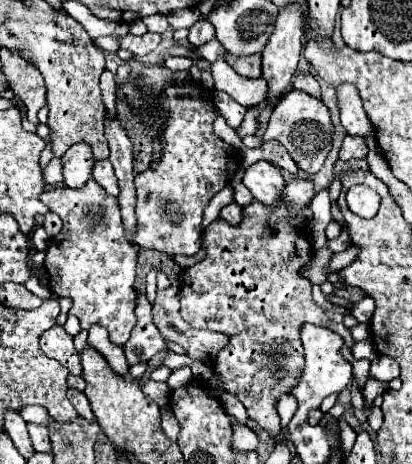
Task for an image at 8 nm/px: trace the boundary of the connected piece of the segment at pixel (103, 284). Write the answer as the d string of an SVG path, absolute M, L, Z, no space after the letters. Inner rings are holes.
M88 180L84 188L78 190L68 186L48 188L40 194L40 200L64 222L60 236L50 240L44 260L52 292L72 300L70 314L80 320L84 330L92 324L102 324L108 328L110 340L122 346L136 324L134 308L138 294L134 290L134 278L138 246L124 238L118 200L108 196L94 180Z

